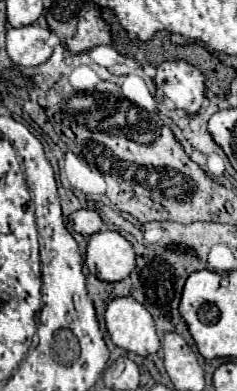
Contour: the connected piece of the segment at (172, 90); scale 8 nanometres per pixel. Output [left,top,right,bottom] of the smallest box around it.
[155,60,205,114]

